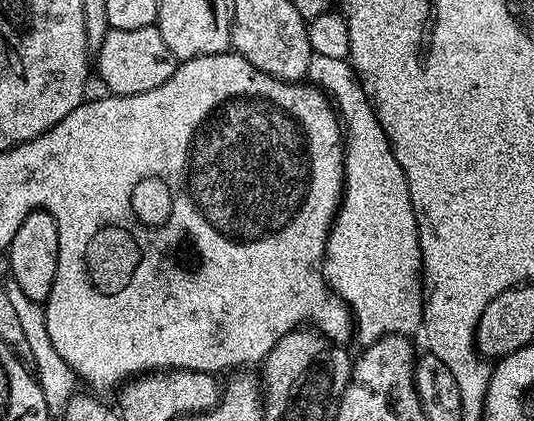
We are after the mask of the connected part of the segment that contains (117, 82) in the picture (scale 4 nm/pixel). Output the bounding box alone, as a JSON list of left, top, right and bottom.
[94,26,177,96]

